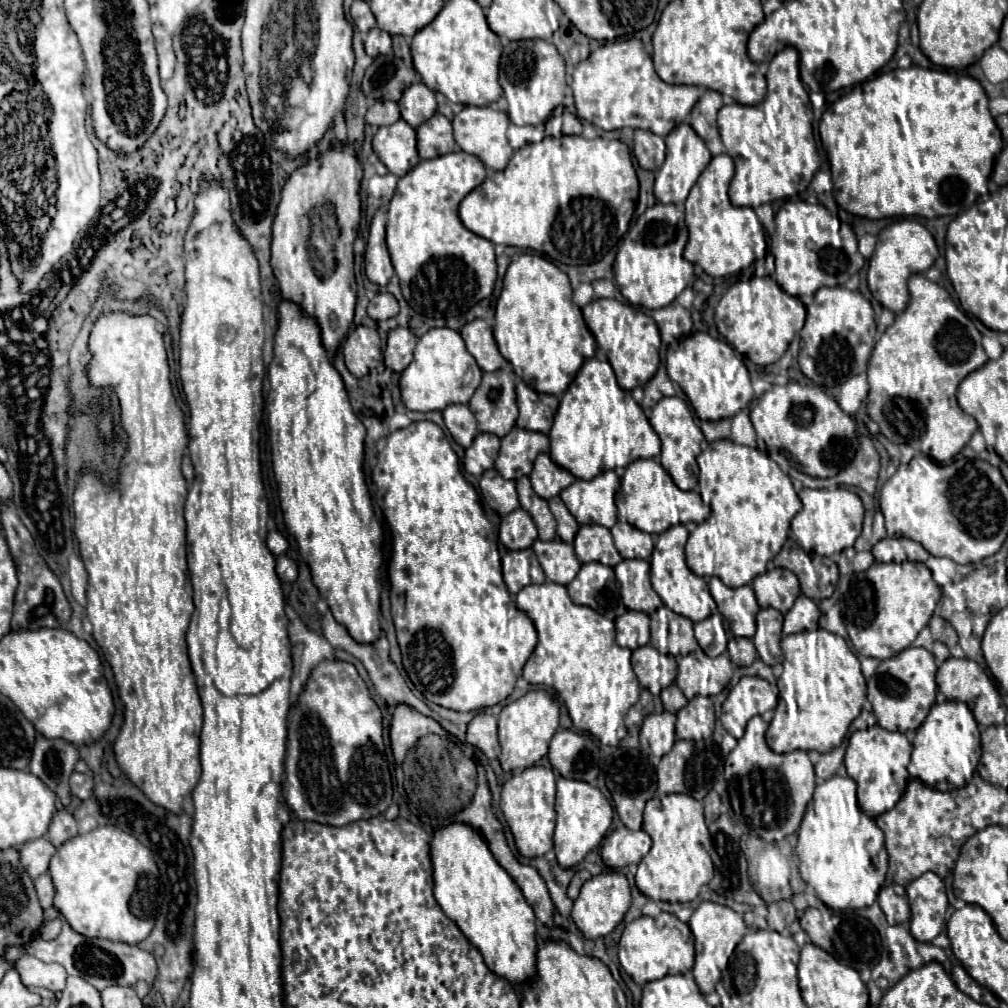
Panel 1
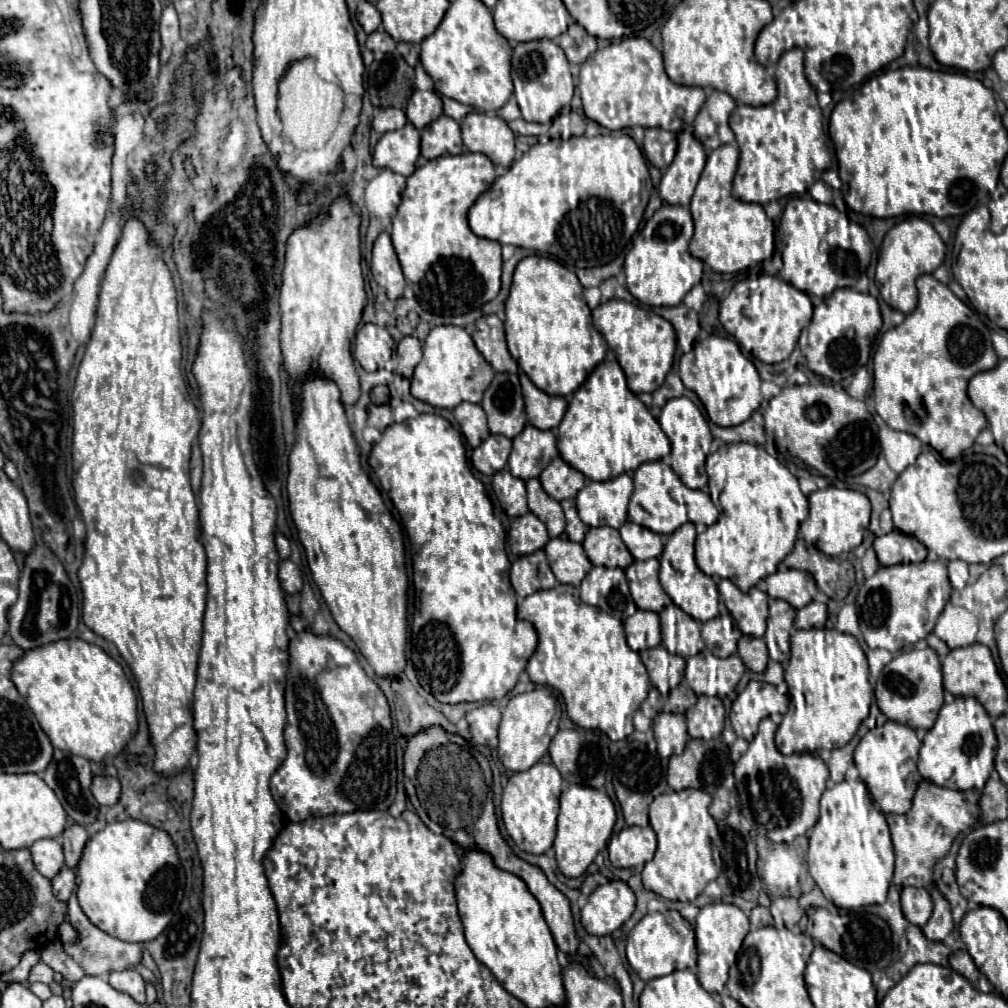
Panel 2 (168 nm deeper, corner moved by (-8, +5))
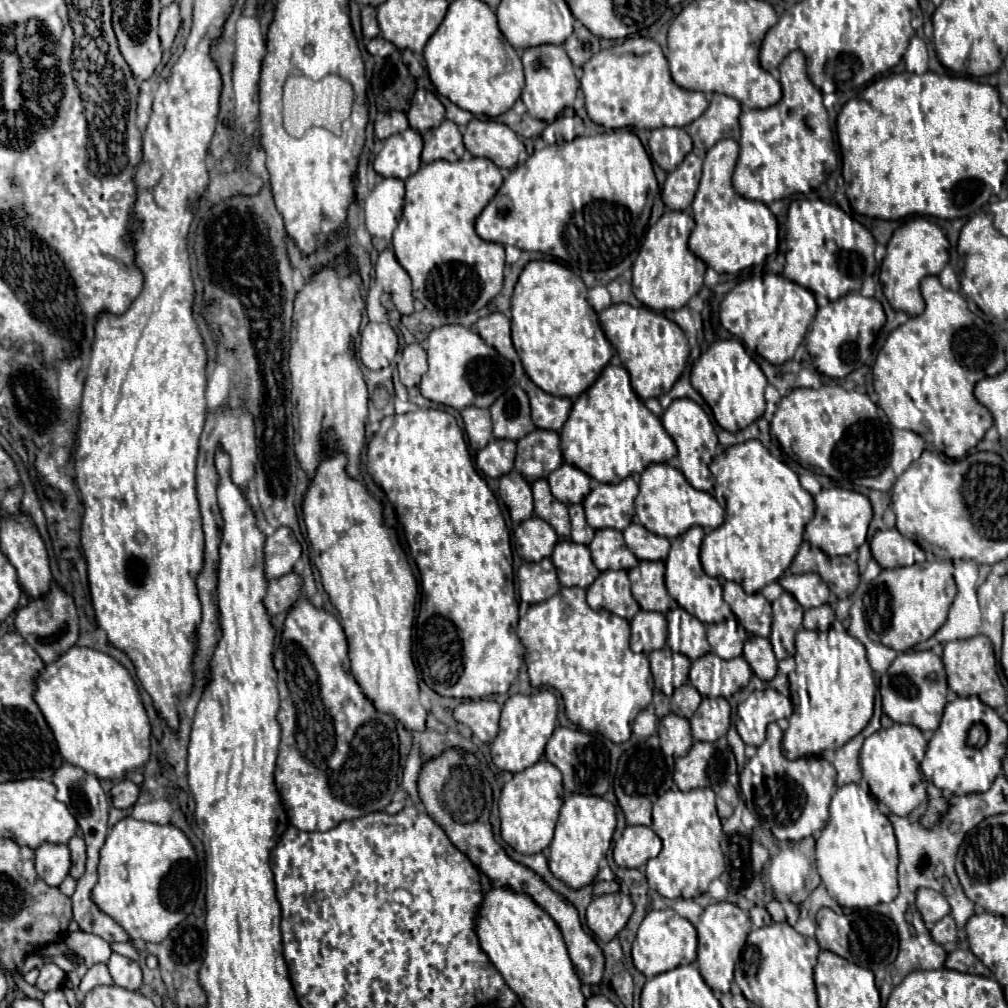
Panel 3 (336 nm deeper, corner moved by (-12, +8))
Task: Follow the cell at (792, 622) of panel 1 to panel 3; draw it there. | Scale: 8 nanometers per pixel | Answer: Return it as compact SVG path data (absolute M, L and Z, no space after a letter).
M828 604L804 612L804 628L808 630L826 632L831 628L833 621L834 612Z

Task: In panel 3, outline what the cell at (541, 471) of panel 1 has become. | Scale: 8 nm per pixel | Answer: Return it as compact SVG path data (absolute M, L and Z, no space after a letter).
M562 464L554 472L548 474L548 484L556 500L564 504L576 504L586 498L586 492L590 492L590 476L582 470Z

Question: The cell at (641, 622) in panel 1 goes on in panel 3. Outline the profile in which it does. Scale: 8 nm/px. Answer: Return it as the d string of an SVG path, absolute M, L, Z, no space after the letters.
M640 610L632 622L630 648L636 653L650 654L666 646L667 620L660 612Z

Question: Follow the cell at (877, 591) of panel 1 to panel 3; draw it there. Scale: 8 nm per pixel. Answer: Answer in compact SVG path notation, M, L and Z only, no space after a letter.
M924 562L924 564L912 564L912 566L902 566L894 570L882 570L880 576L870 584L870 608L866 610L868 616L868 636L874 642L882 642L898 652L904 652L918 642L928 640L934 636L934 632L944 624L948 616L948 608L956 596L956 584L952 578L954 566L952 562Z

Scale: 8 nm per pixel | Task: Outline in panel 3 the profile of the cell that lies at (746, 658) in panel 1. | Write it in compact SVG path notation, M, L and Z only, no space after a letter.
M750 636L746 642L744 642L744 658L746 662L750 664L752 672L768 682L776 676L778 672L778 662L774 658L774 652L772 652L772 644L768 638L762 638L762 636Z

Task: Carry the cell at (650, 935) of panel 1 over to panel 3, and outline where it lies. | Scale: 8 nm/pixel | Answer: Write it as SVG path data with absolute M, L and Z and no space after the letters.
M672 908L666 910L652 910L642 920L636 934L636 940L632 944L632 960L638 972L642 972L646 978L652 978L656 974L668 972L672 968L678 968L680 964L692 964L696 960L696 930L694 926L678 916Z

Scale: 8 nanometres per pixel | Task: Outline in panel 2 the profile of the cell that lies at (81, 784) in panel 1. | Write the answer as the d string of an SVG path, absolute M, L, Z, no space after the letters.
M94 777L92 795L100 805L116 805L120 799L120 783L114 777Z

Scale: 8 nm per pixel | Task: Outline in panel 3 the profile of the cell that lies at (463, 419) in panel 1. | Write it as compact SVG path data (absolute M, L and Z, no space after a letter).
M468 406L462 410L465 434L468 434L468 442L474 450L484 448L492 438L492 422L490 412L486 408Z

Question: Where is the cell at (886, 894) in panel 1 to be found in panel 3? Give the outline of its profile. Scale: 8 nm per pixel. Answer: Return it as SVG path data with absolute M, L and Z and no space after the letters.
M920 888L916 892L916 908L918 908L926 928L932 928L940 918L950 914L950 904L944 898L944 894L940 894L932 888Z

